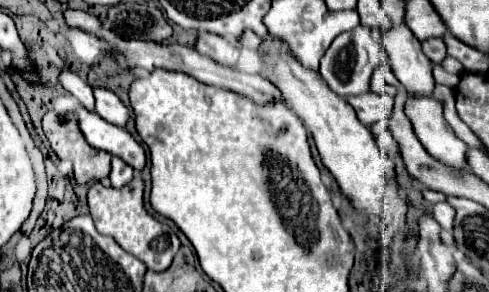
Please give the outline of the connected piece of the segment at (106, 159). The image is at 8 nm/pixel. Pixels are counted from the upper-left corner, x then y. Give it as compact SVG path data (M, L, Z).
M48 111L42 119L42 127L44 127L44 133L54 153L60 159L72 161L74 179L78 183L100 181L110 175L112 155L88 145L88 141L84 139L76 123L76 117L58 115L56 111Z

